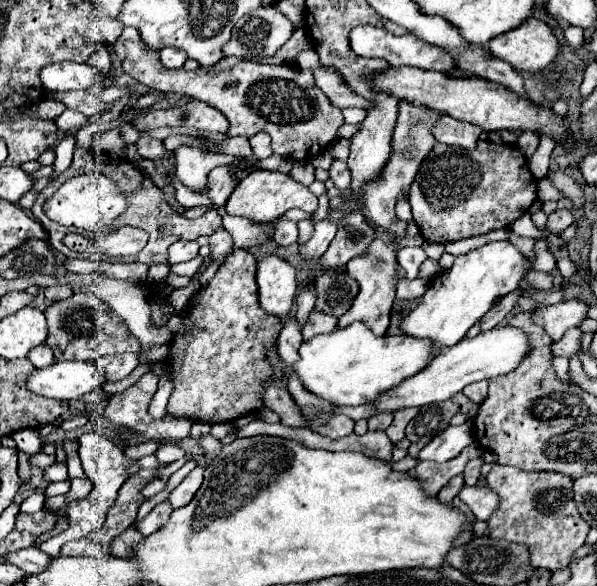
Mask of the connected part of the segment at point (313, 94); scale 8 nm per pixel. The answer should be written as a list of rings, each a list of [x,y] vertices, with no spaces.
[[[122,30],[112,48],[120,58],[124,72],[140,84],[160,94],[176,92],[206,102],[230,120],[228,136],[252,138],[258,132],[266,132],[272,138],[274,154],[292,160],[308,160],[326,150],[334,142],[336,130],[344,124],[342,112],[316,88],[312,72],[300,70],[292,64],[256,64],[252,60],[244,60],[220,72],[212,66],[200,66],[194,72],[184,68],[170,70],[160,64],[158,52],[152,52],[152,48],[148,48],[134,30]]]

